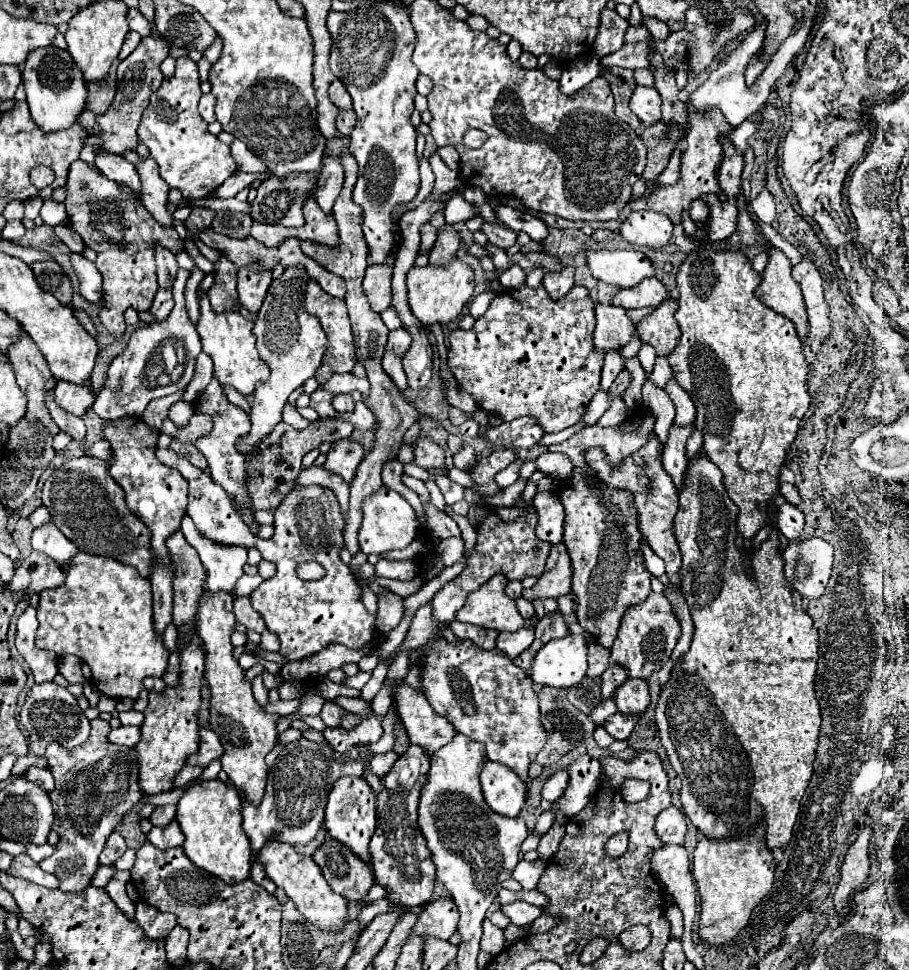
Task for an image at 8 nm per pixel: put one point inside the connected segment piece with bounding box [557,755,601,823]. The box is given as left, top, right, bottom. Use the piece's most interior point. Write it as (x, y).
(584, 774)

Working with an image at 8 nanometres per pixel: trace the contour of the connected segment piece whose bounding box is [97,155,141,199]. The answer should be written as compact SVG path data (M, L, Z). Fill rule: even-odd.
M97 155L97 167L107 179L111 179L123 187L129 187L135 193L135 197L139 199L141 179L131 161L127 161L123 155L119 155L119 157L117 155Z

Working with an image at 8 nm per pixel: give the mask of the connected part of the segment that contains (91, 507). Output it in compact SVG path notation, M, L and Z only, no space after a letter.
M87 455L65 461L63 467L45 481L43 505L49 509L57 529L71 543L77 543L79 551L117 559L125 565L133 565L141 575L149 577L149 529L129 511L123 489L109 475L109 463Z

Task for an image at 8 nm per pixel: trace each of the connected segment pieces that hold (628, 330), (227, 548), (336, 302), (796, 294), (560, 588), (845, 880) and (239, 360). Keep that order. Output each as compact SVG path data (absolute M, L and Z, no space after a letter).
M595 303L595 317L595 347L601 351L627 345L635 333L635 325L629 321L623 307Z
M189 517L183 519L181 531L191 547L197 549L201 563L207 571L209 591L233 591L237 579L243 575L243 565L247 563L247 549L237 545L221 545L205 539Z
M309 279L305 287L305 301L307 313L319 319L325 335L327 335L327 353L323 355L323 363L329 365L335 373L349 373L355 359L353 347L353 333L349 327L349 315L343 299L335 299L327 295L317 281Z
M767 247L769 263L761 275L761 283L755 289L755 297L761 299L773 311L785 315L795 323L799 339L805 343L807 313L799 285L791 277L791 263L777 247Z
M561 543L561 547L551 549L543 575L539 577L537 585L533 585L531 589L523 589L523 597L533 603L547 597L557 599L567 593L571 593L571 563L565 545Z
M871 829L861 831L857 841L849 847L845 861L841 865L841 881L837 885L837 891L833 895L833 903L839 915L849 913L849 895L861 889L865 879L869 877L869 857L867 857L867 847L872 836Z
M201 291L199 305L201 305L201 317L197 321L197 331L201 335L203 351L213 359L215 377L223 385L233 385L241 395L251 395L253 387L261 379L265 379L265 375L269 375L269 369L265 367L265 363L261 363L261 359L257 359L255 337L253 337L253 331L251 331L253 321L243 317L241 313L235 313L235 311L215 313L209 305L209 299L207 299L205 291Z

